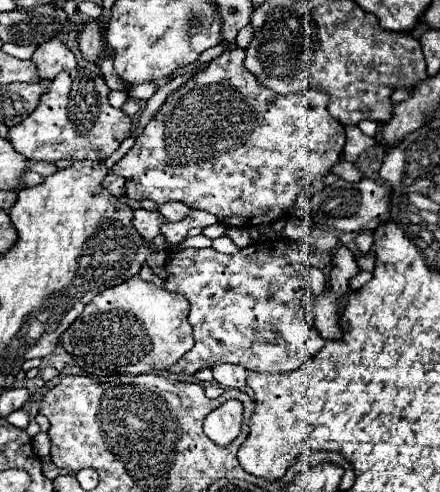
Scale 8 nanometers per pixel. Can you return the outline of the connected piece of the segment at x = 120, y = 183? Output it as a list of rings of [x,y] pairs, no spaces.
[[[110,173],[110,175],[104,179],[106,189],[108,189],[112,195],[116,195],[116,197],[122,197],[122,195],[124,195],[124,183],[126,183],[126,179],[120,177],[120,175],[114,175],[114,173]]]

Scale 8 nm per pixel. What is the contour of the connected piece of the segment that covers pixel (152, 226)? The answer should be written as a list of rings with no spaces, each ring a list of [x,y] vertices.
[[[134,209],[134,227],[138,229],[138,233],[146,239],[146,241],[152,241],[156,235],[160,235],[160,225],[164,223],[166,219],[160,217],[158,211],[148,211],[148,209]]]

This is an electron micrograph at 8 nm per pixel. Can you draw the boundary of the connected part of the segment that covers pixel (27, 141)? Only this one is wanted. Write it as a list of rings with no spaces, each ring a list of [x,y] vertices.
[[[92,67],[62,71],[50,81],[48,91],[40,97],[38,107],[28,115],[28,119],[10,129],[8,141],[26,159],[48,163],[58,159],[106,161],[132,129],[130,117],[108,103],[108,93],[110,89],[104,77]]]

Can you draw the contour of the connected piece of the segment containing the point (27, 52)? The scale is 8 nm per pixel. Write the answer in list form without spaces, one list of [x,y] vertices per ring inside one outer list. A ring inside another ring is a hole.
[[[4,43],[2,49],[6,53],[10,53],[12,57],[20,57],[20,59],[30,59],[34,53],[34,45],[14,45],[14,43]]]

